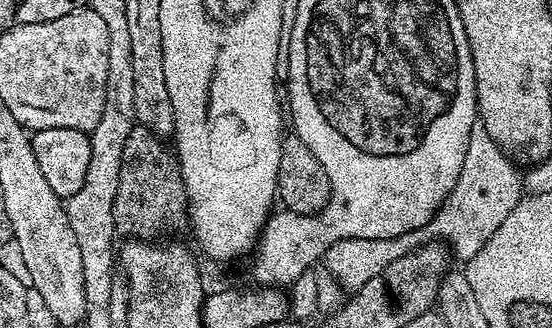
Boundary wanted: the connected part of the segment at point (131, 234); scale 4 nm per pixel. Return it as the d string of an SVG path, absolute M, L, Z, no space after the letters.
M136 126L131 132L131 136L127 136L127 144L123 144L123 164L119 168L119 188L115 188L115 204L113 205L113 228L118 235L126 234L124 237L129 240L157 240L160 234L165 234L168 230L177 230L187 222L187 211L189 208L189 197L185 191L183 184L183 176L181 175L181 163L177 161L177 155L172 149L169 150L164 146L166 144L155 132L148 130L143 126Z

